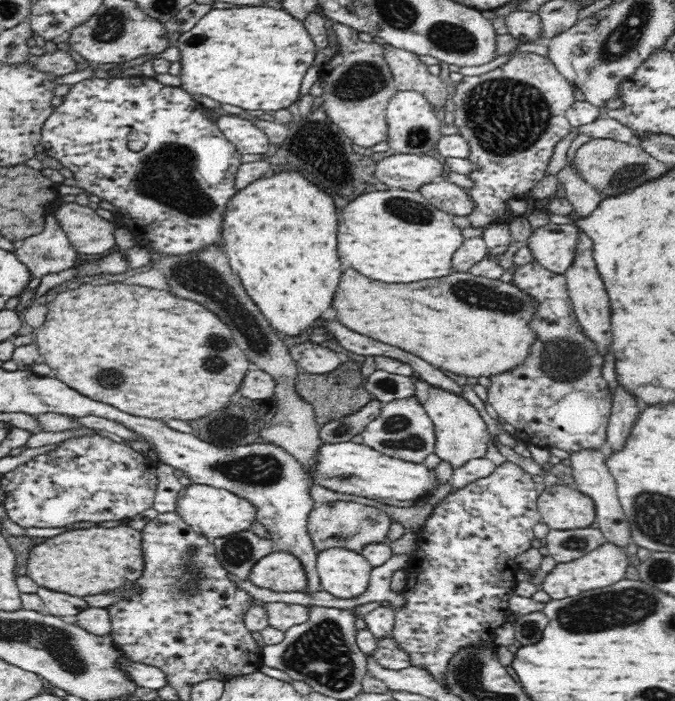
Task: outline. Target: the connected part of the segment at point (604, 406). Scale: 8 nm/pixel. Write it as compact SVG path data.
M537 261L514 265L511 270L514 273L511 281L514 286L538 301L537 313L530 322L530 327L538 338L534 341L528 358L520 366L490 377L491 386L487 390L490 406L499 418L504 418L514 426L516 438L524 443L547 449L560 448L569 453L582 451L582 448L605 449L613 395L602 377L602 357L596 353L594 343L585 339L573 313L565 275L544 269Z

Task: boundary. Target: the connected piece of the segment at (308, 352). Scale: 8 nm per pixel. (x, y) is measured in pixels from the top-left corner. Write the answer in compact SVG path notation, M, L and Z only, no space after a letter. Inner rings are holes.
M310 342L294 345L291 355L298 366L312 374L326 374L342 364L336 352Z

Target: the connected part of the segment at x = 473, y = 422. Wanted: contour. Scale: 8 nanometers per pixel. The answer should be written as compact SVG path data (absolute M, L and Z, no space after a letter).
M430 387L428 391L428 400L423 407L432 421L434 436L436 437L433 453L440 457L440 461L450 464L453 472L460 470L466 462L473 458L484 458L491 438L484 420L478 414L478 410L460 395L448 393L438 387Z

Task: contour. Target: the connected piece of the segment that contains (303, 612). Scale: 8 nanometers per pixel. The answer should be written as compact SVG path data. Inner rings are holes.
M258 599L250 600L250 606L264 606L268 615L268 625L283 633L291 626L305 623L309 619L309 608L286 603L264 603Z

